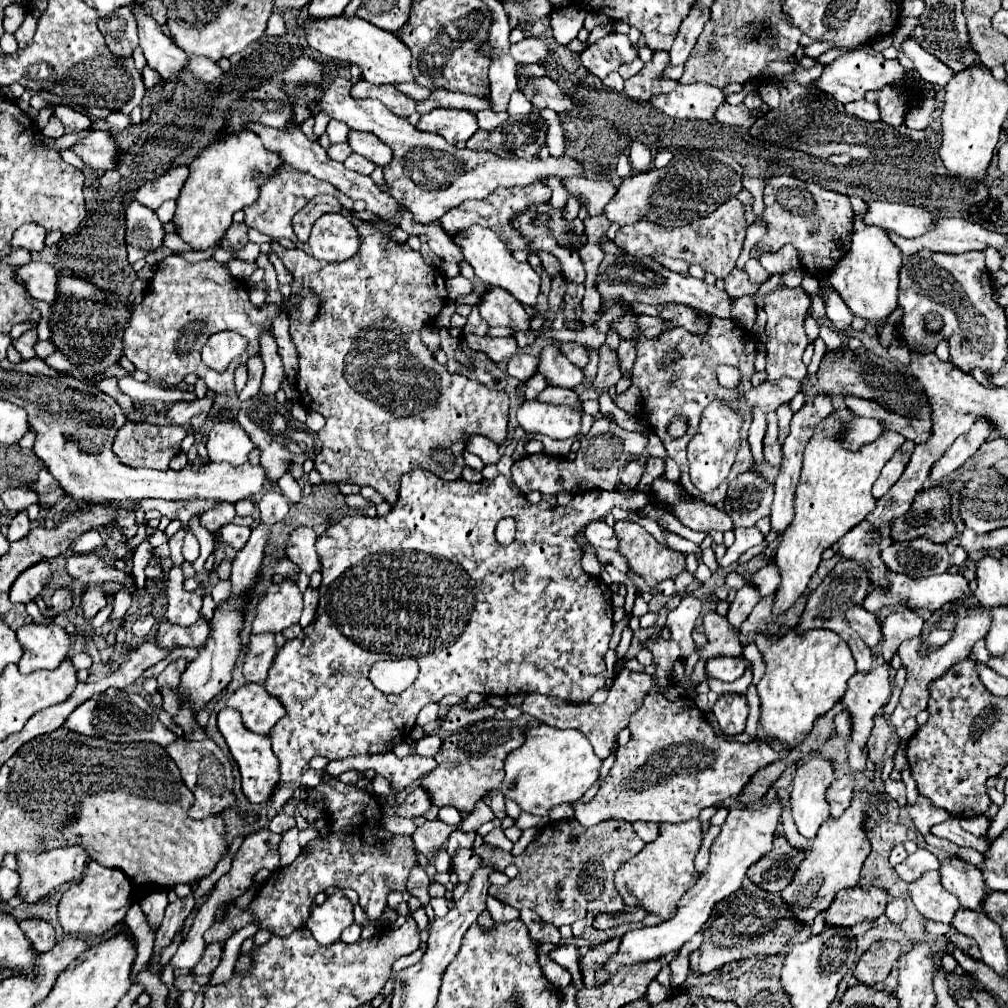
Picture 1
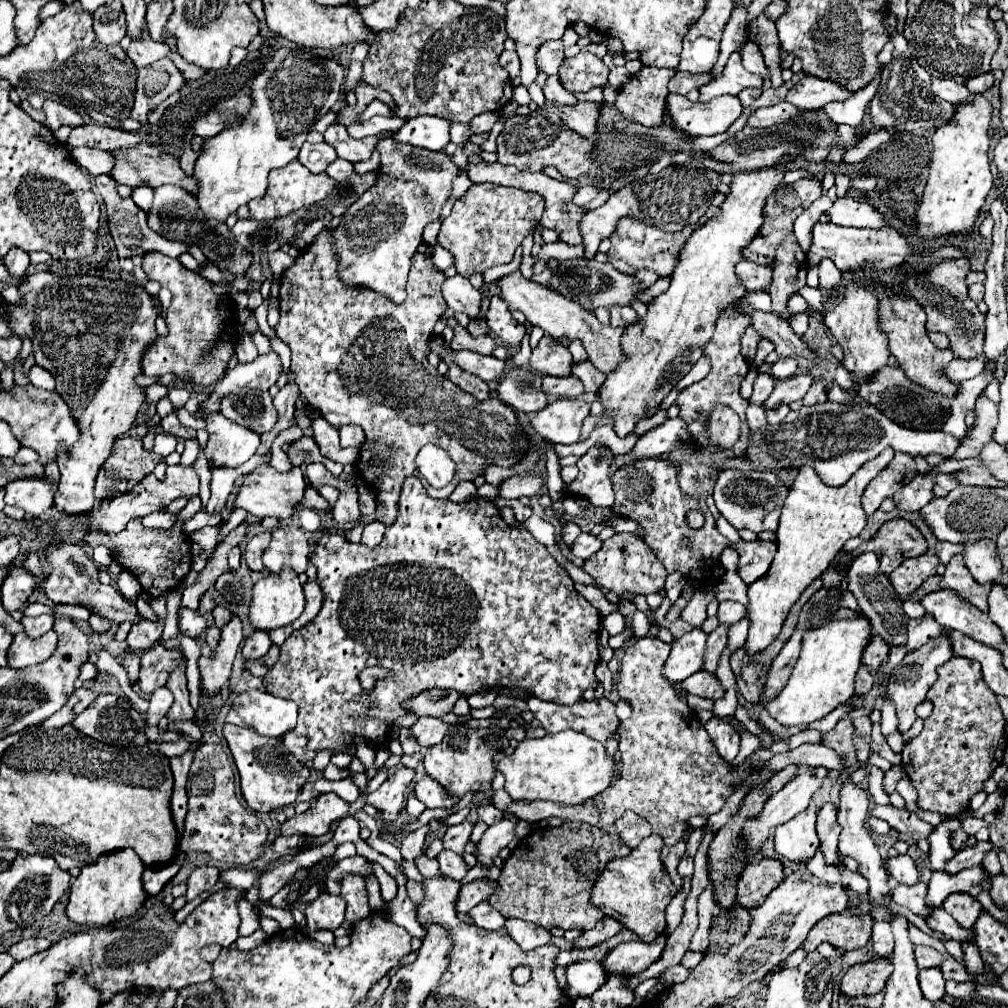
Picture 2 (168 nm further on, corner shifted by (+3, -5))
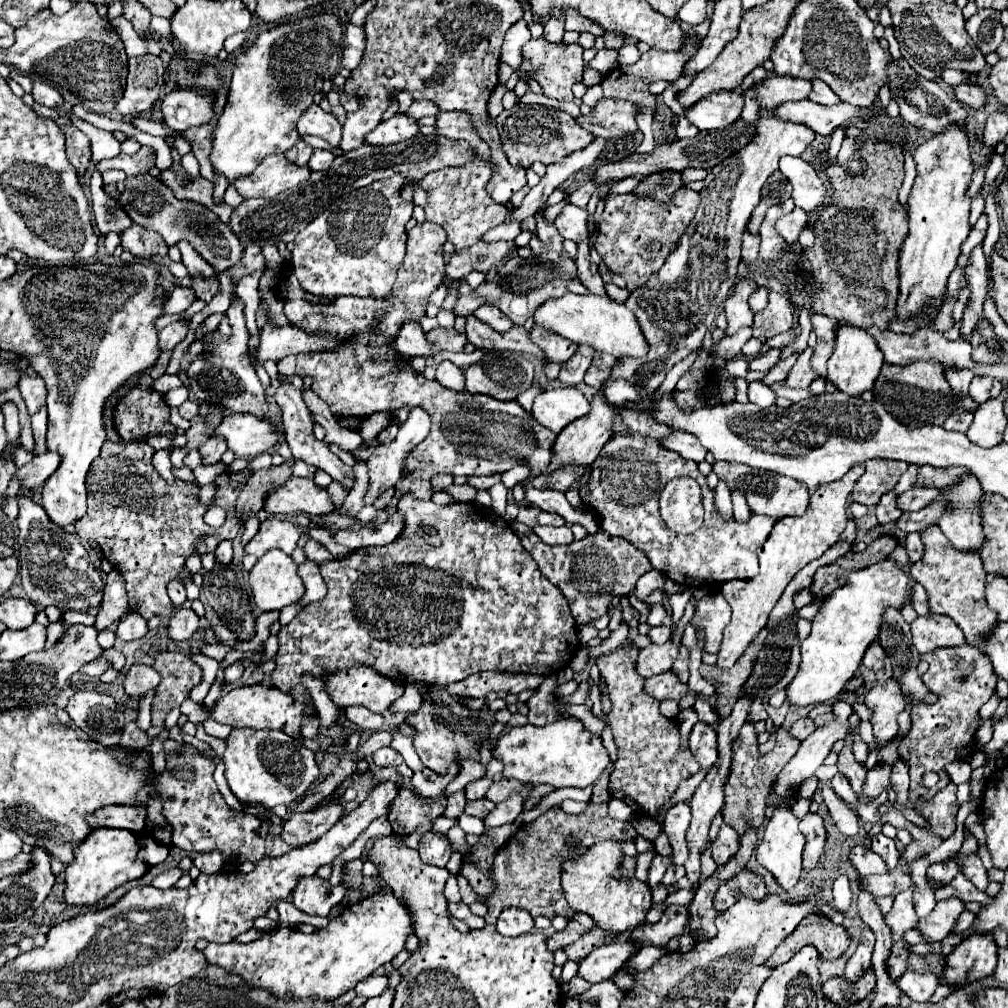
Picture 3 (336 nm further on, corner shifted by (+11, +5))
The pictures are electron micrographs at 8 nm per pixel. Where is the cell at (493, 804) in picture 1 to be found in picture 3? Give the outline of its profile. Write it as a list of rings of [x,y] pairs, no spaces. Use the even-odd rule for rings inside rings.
[[[478,799],[478,801],[468,801],[466,803],[466,809],[464,813],[466,815],[472,815],[472,817],[478,817],[478,819],[484,819],[496,805],[492,801],[486,801],[486,799]]]

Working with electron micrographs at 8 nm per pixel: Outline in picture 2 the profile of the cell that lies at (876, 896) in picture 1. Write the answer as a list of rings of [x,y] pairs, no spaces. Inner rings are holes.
[[[848,907],[836,915],[826,915],[808,933],[804,949],[814,951],[822,941],[828,941],[836,949],[844,951],[866,947],[872,937],[872,923],[874,919],[870,917],[870,913],[856,907]]]

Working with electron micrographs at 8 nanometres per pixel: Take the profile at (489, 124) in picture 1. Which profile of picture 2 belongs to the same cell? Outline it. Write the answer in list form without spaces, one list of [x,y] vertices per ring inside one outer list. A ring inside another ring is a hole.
[[[452,123],[452,143],[462,145],[472,137],[472,129],[468,123]]]

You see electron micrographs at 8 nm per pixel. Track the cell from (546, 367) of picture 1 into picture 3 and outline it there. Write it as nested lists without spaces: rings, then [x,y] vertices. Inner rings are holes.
[[[534,325],[534,329],[530,331],[530,337],[546,353],[546,361],[558,361],[558,363],[568,361],[578,347],[572,341],[568,341],[568,339],[560,337],[558,333],[548,331],[540,325]]]

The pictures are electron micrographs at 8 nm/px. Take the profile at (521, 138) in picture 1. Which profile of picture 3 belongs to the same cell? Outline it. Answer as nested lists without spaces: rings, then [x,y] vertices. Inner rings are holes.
[[[514,105],[512,109],[504,109],[498,115],[498,133],[502,139],[502,149],[512,165],[530,167],[534,161],[540,161],[544,165],[564,159],[568,153],[574,153],[578,149],[584,149],[594,135],[586,129],[582,129],[568,113],[562,109],[552,109],[544,105]]]

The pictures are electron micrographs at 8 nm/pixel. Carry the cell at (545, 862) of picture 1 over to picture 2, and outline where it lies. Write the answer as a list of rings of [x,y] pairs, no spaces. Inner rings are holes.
[[[562,823],[560,827],[540,827],[534,829],[526,839],[518,843],[518,847],[512,851],[512,855],[502,865],[502,875],[498,877],[498,891],[488,899],[496,911],[500,911],[504,917],[518,917],[522,921],[530,921],[536,925],[542,925],[546,929],[562,927],[562,929],[592,929],[600,919],[606,915],[600,907],[594,907],[590,901],[590,893],[596,885],[596,879],[606,869],[606,865],[616,857],[626,857],[630,853],[630,847],[626,847],[616,833],[606,833],[598,827],[592,827],[588,823]]]

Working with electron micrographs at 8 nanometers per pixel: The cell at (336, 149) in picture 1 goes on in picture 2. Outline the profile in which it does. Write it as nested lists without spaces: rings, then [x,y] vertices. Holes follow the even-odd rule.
[[[326,141],[324,143],[318,143],[318,145],[310,145],[310,143],[304,143],[304,147],[300,149],[300,155],[298,155],[298,161],[310,169],[312,173],[324,173],[326,167],[336,161],[338,155],[334,151],[332,145],[328,145]]]

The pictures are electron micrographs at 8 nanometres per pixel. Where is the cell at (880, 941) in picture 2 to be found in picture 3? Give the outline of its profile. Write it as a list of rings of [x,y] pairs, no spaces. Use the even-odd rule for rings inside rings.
[[[864,927],[862,933],[860,933],[860,945],[858,945],[856,953],[848,959],[846,969],[844,969],[844,975],[842,975],[848,983],[856,983],[864,975],[864,971],[870,967],[872,945],[874,945],[874,937],[872,937],[870,929]]]

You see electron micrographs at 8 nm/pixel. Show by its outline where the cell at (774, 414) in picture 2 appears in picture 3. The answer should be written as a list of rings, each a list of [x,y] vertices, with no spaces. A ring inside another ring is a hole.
[[[754,381],[748,385],[748,399],[760,407],[770,407],[776,401],[776,395],[770,391],[770,387],[762,381]]]

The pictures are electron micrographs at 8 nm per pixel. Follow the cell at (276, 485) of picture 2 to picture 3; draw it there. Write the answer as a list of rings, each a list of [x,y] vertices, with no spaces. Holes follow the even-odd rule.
[[[292,477],[288,485],[276,491],[276,497],[268,497],[264,509],[272,515],[330,515],[336,507],[324,487],[318,487],[310,479]]]

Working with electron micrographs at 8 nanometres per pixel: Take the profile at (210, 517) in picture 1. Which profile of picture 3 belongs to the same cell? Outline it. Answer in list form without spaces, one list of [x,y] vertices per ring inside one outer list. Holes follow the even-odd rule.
[[[210,437],[202,447],[200,447],[200,455],[202,455],[202,463],[204,465],[212,465],[218,463],[222,453],[226,451],[226,441],[224,437]]]

